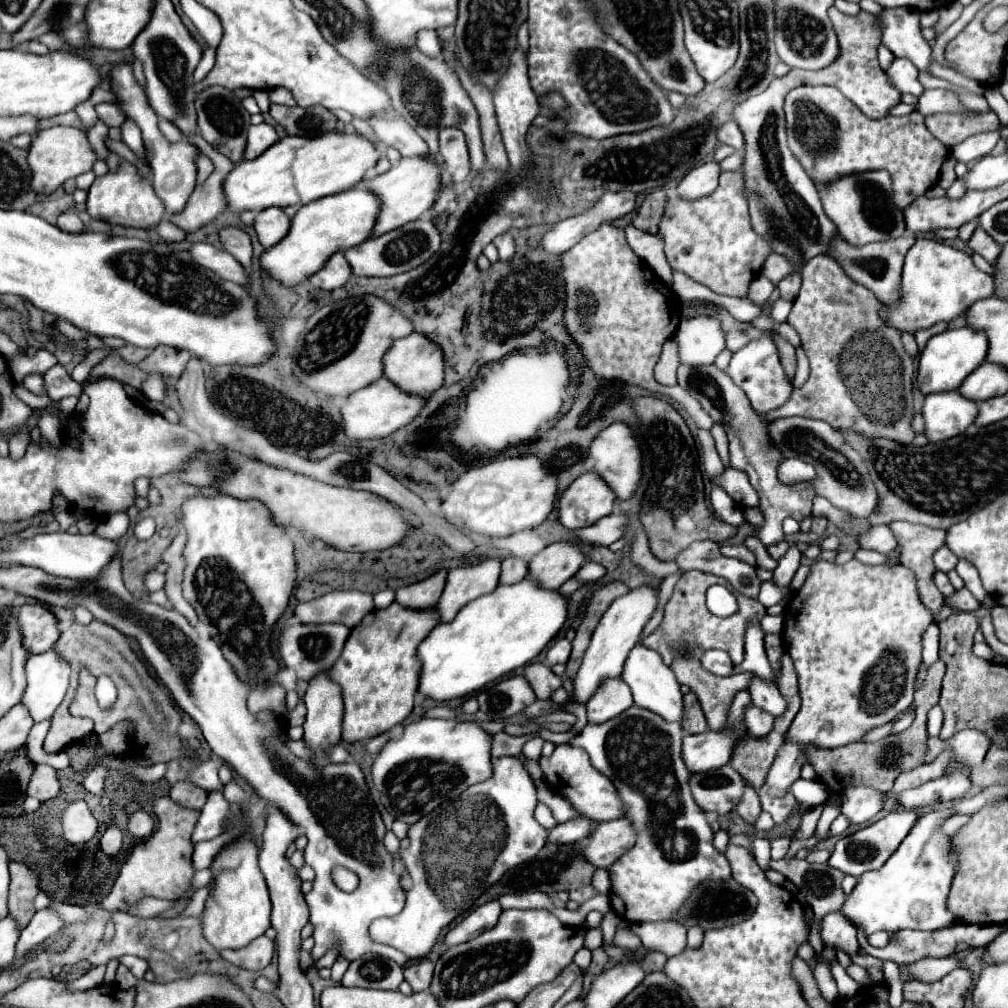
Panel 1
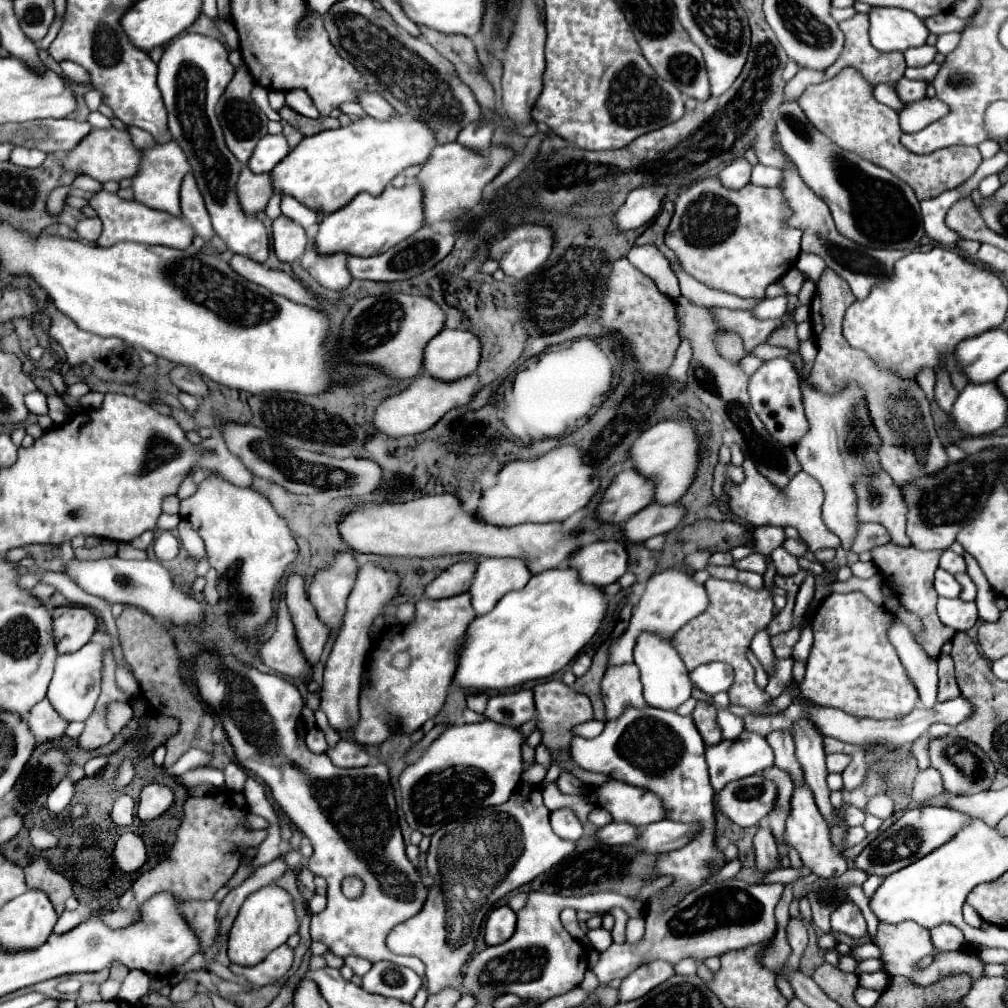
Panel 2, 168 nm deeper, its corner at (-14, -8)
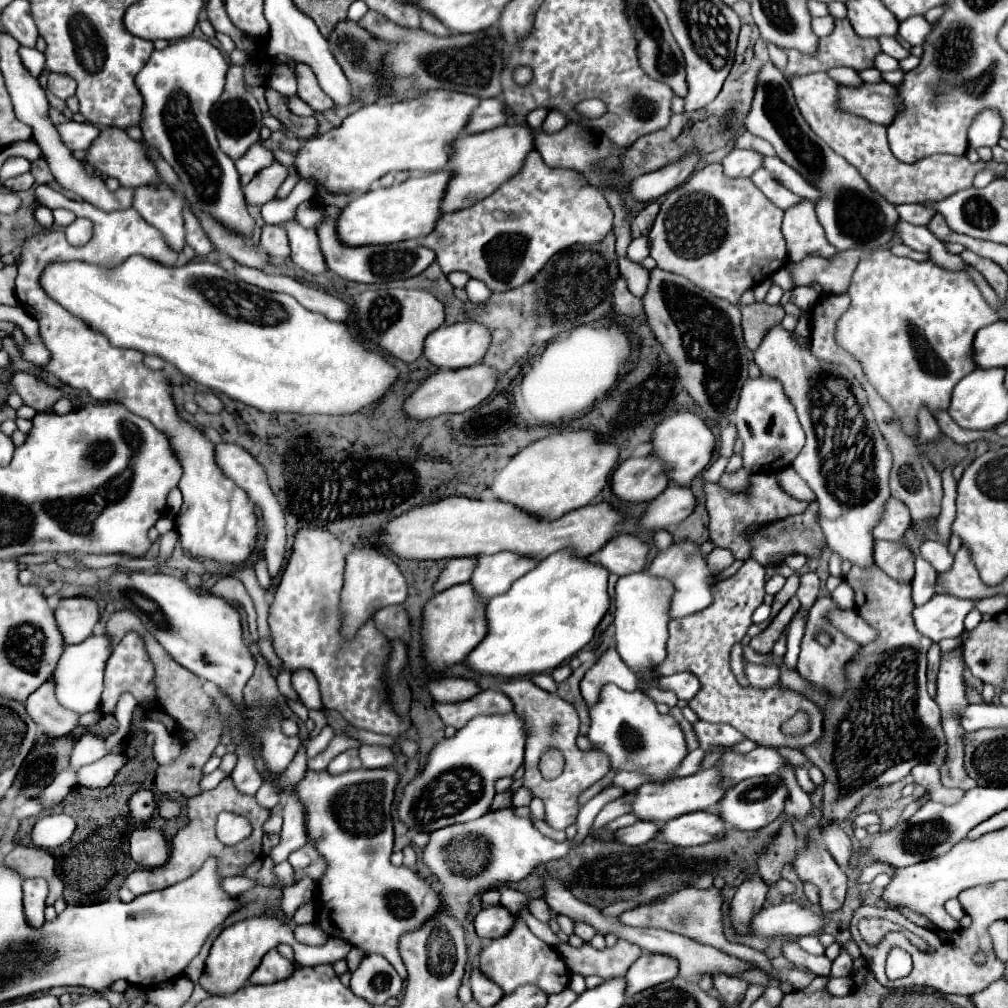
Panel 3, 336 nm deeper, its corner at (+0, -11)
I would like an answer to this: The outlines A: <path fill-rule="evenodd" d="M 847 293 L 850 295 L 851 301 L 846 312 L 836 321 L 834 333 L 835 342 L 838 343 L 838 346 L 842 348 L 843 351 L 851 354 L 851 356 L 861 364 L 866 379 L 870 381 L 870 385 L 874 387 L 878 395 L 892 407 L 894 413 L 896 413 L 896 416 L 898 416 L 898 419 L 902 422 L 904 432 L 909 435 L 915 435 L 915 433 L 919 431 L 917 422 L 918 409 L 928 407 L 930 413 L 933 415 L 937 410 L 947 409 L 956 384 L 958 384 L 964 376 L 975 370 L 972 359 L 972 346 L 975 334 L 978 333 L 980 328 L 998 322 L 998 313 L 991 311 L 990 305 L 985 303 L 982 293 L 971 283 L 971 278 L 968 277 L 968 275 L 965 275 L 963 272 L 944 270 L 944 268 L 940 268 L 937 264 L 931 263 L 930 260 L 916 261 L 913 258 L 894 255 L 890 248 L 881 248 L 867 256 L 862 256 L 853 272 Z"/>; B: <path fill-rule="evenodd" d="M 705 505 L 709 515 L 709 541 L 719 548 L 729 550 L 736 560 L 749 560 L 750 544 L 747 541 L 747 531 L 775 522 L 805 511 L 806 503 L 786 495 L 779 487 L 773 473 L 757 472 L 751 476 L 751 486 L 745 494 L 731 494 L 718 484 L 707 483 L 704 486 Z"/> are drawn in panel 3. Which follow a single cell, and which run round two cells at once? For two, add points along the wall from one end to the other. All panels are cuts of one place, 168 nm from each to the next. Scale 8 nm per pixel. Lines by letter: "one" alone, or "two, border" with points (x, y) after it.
A: one
B: one

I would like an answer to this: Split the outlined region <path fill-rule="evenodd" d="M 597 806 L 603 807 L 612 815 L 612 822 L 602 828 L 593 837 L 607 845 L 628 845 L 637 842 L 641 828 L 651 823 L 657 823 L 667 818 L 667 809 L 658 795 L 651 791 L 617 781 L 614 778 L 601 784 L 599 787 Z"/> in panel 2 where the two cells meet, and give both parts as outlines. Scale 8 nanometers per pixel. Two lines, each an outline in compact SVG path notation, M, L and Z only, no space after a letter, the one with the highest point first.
M614 778L599 787L597 806L612 815L612 820L643 828L667 818L667 809L651 791L617 781Z
M612 820L608 825L599 828L597 833L593 833L593 837L607 845L628 845L637 842L640 833L641 828L635 825Z

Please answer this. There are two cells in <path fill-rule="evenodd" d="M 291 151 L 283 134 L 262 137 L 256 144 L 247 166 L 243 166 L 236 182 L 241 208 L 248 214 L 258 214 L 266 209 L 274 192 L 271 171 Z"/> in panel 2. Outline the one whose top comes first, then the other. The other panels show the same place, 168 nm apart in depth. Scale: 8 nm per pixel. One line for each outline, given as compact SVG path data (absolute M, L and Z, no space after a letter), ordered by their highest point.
M266 134L256 144L247 167L254 174L271 172L280 161L287 157L289 151L291 148L283 134Z
M243 166L236 182L236 191L245 213L258 214L264 211L274 192L271 172L254 174L247 166Z

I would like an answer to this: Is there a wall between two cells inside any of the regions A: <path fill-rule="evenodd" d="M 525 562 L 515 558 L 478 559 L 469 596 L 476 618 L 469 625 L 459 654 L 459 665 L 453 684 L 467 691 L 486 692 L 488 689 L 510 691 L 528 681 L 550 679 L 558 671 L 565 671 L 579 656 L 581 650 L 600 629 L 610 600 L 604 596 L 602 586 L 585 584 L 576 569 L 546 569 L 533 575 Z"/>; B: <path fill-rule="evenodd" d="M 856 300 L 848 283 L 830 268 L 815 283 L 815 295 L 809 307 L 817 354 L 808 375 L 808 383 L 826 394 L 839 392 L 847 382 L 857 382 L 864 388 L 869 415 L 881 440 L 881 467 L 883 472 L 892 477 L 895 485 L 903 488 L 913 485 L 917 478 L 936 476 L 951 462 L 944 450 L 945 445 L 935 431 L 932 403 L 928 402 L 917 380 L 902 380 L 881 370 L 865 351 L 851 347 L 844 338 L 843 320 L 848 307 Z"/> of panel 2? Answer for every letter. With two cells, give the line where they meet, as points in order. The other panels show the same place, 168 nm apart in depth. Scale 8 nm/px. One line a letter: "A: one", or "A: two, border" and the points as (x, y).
A: two, border (532, 574), (521, 588), (510, 590), (487, 612), (477, 616)
B: one

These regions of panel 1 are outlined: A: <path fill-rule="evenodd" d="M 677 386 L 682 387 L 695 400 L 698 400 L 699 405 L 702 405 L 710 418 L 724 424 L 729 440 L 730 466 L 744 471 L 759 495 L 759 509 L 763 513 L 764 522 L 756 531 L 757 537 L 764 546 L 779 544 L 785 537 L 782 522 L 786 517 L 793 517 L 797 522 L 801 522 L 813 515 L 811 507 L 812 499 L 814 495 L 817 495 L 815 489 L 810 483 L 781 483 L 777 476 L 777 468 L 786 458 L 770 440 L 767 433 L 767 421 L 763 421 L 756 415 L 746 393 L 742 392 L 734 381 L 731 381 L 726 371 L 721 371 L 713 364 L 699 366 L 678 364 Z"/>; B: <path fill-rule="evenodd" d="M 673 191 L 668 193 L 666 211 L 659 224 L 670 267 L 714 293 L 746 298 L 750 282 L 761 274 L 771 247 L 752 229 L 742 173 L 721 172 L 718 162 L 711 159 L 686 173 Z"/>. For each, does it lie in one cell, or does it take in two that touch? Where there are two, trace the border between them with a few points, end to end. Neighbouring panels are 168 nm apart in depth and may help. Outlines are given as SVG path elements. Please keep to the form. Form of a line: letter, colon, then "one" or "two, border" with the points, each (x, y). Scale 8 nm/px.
A: one
B: two, border (721, 172), (718, 175), (717, 186), (705, 196), (695, 200), (684, 200), (675, 192)

